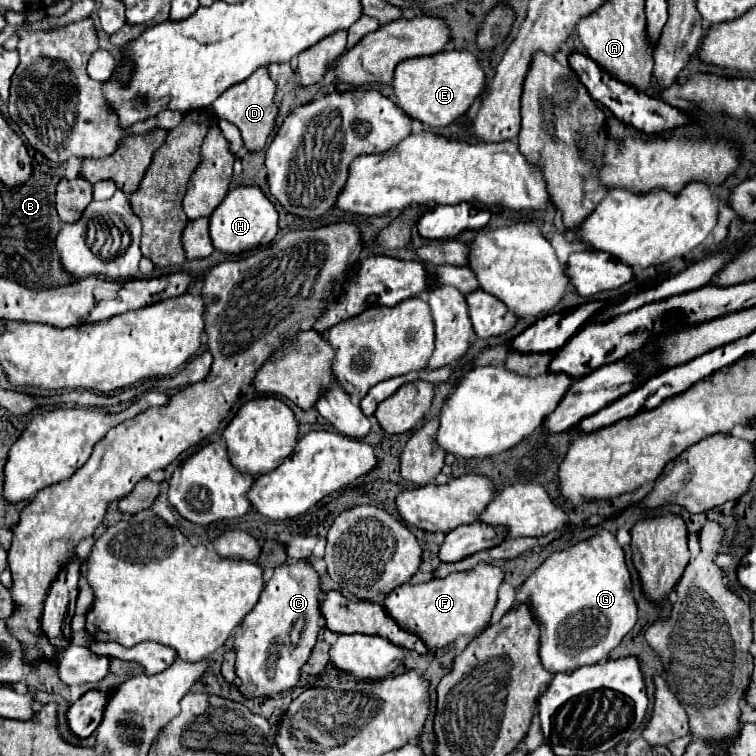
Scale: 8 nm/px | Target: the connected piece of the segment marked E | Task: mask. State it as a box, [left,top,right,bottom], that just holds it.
[393,50,485,128]

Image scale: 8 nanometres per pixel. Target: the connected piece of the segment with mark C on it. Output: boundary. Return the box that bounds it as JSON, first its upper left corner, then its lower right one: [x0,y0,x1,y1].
[235,560,321,696]

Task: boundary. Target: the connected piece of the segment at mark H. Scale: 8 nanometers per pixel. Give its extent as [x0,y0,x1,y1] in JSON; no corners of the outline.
[209,186,277,254]

